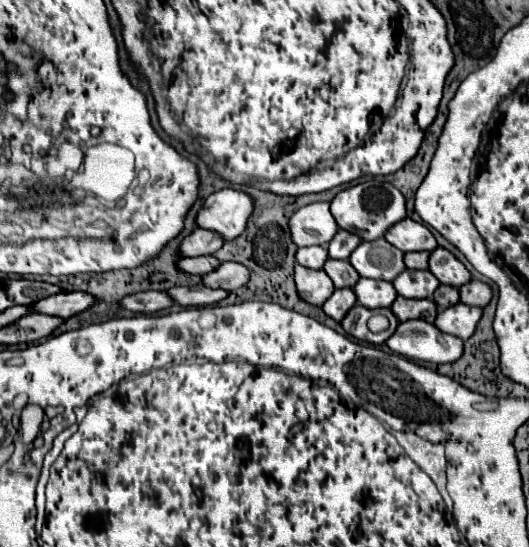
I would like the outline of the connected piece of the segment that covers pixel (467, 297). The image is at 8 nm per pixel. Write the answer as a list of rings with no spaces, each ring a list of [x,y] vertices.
[[[470,280],[468,284],[460,286],[460,302],[464,302],[464,304],[484,308],[484,304],[488,304],[488,300],[492,300],[492,288],[486,282]]]

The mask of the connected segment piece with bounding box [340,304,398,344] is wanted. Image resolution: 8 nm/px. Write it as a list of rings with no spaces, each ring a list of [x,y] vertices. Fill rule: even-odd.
[[[356,304],[354,308],[350,308],[350,312],[344,316],[344,320],[342,320],[340,324],[342,324],[342,328],[344,328],[350,336],[354,336],[354,338],[358,338],[358,340],[364,340],[364,342],[370,342],[370,344],[382,344],[382,342],[386,342],[386,340],[394,334],[394,330],[396,330],[396,326],[398,326],[398,320],[396,320],[396,316],[392,314],[390,308],[370,310],[370,308],[364,308],[364,306]],[[374,314],[386,316],[386,318],[390,320],[390,326],[388,326],[386,330],[382,330],[382,332],[372,332],[372,330],[368,328],[368,320],[370,320]]]

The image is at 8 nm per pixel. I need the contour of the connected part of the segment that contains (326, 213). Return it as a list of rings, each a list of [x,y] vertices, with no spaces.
[[[314,202],[300,208],[290,218],[292,240],[298,246],[328,246],[338,232],[338,224],[330,212],[328,202]]]

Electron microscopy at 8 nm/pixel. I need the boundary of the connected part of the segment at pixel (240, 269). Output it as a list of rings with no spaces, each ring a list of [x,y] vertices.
[[[224,262],[218,270],[204,276],[204,284],[210,288],[224,288],[224,290],[236,290],[244,286],[250,280],[248,268],[238,262]]]

